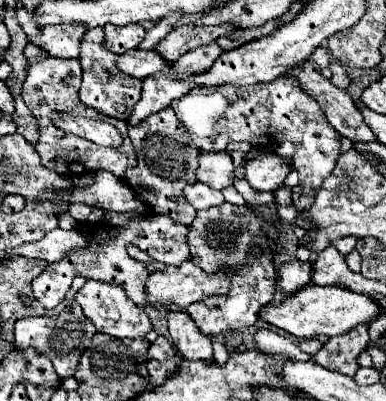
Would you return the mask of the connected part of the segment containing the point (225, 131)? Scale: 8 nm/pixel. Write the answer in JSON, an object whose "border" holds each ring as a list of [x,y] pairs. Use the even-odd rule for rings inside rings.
{"border":[[[286,75],[274,79],[272,83],[256,83],[252,87],[200,87],[176,101],[182,101],[182,125],[200,151],[224,151],[230,141],[246,141],[252,147],[278,147],[282,141],[294,143],[292,167],[300,177],[298,187],[292,189],[292,205],[296,211],[306,211],[314,203],[316,191],[332,173],[332,167],[336,165],[336,159],[340,155],[342,137],[338,135],[338,131],[328,125],[320,107],[316,107],[316,103],[312,103],[312,99],[308,99],[308,95],[300,91],[300,87],[296,87],[296,79]]]}

